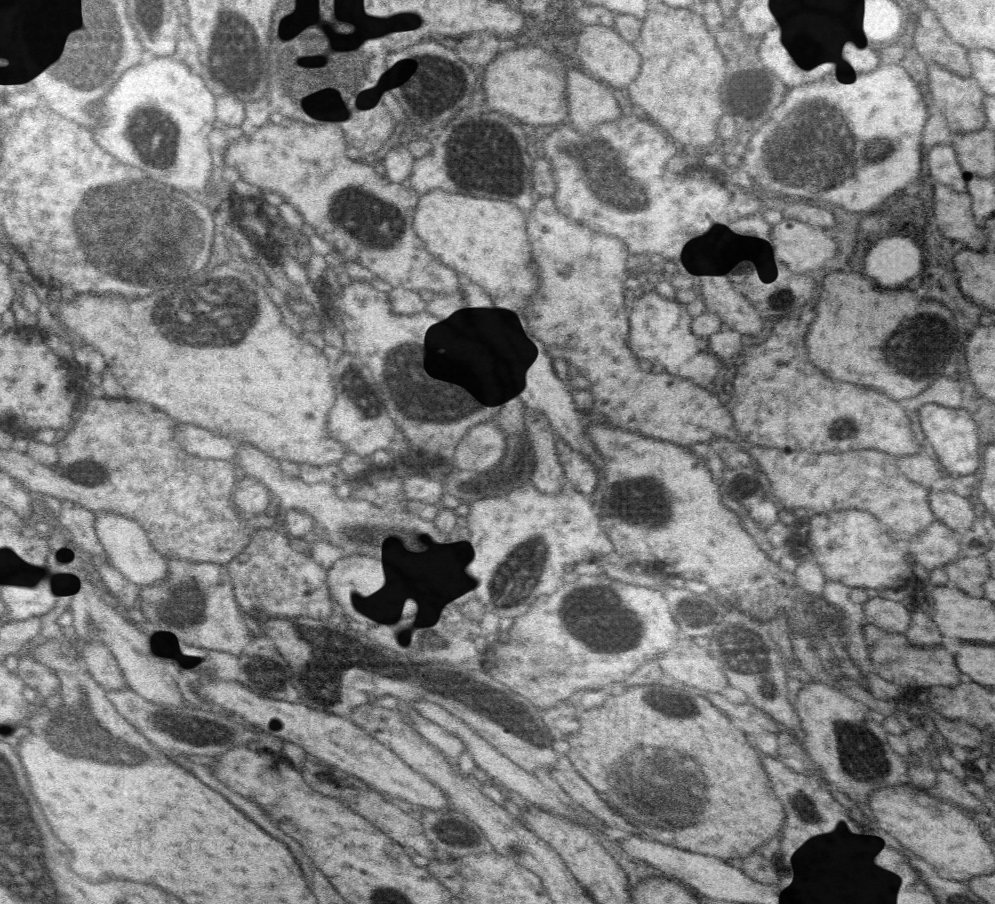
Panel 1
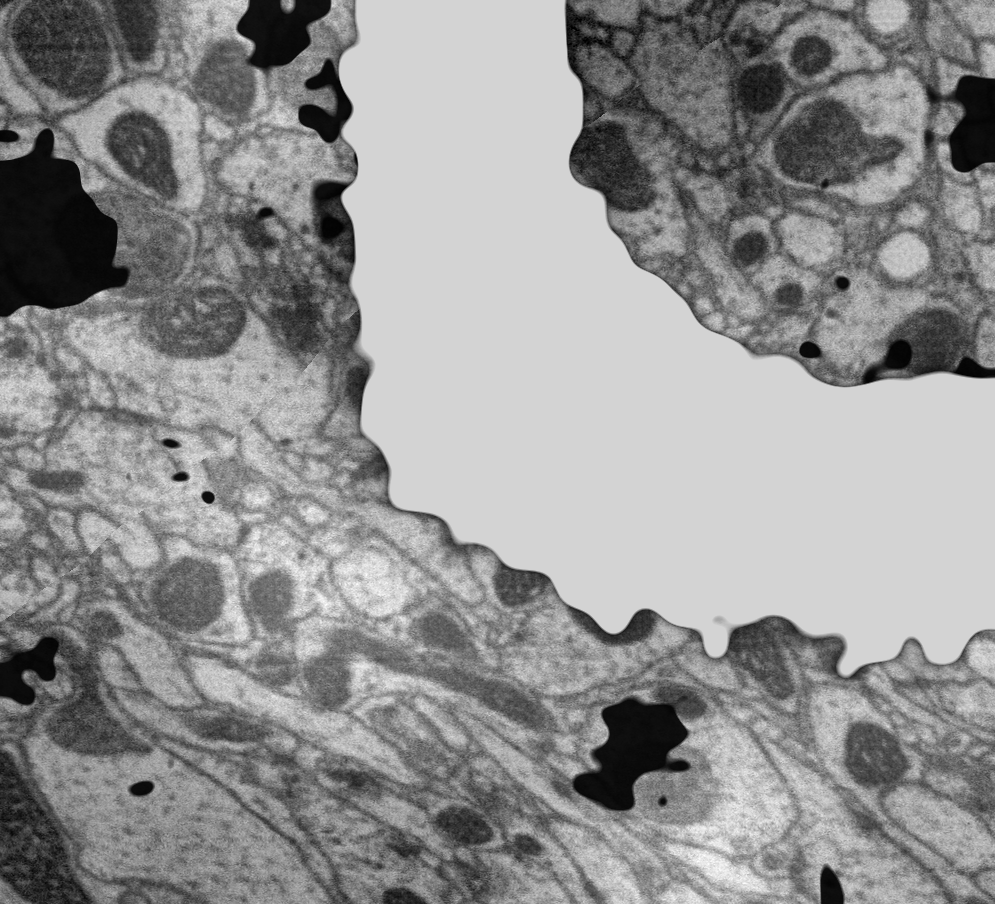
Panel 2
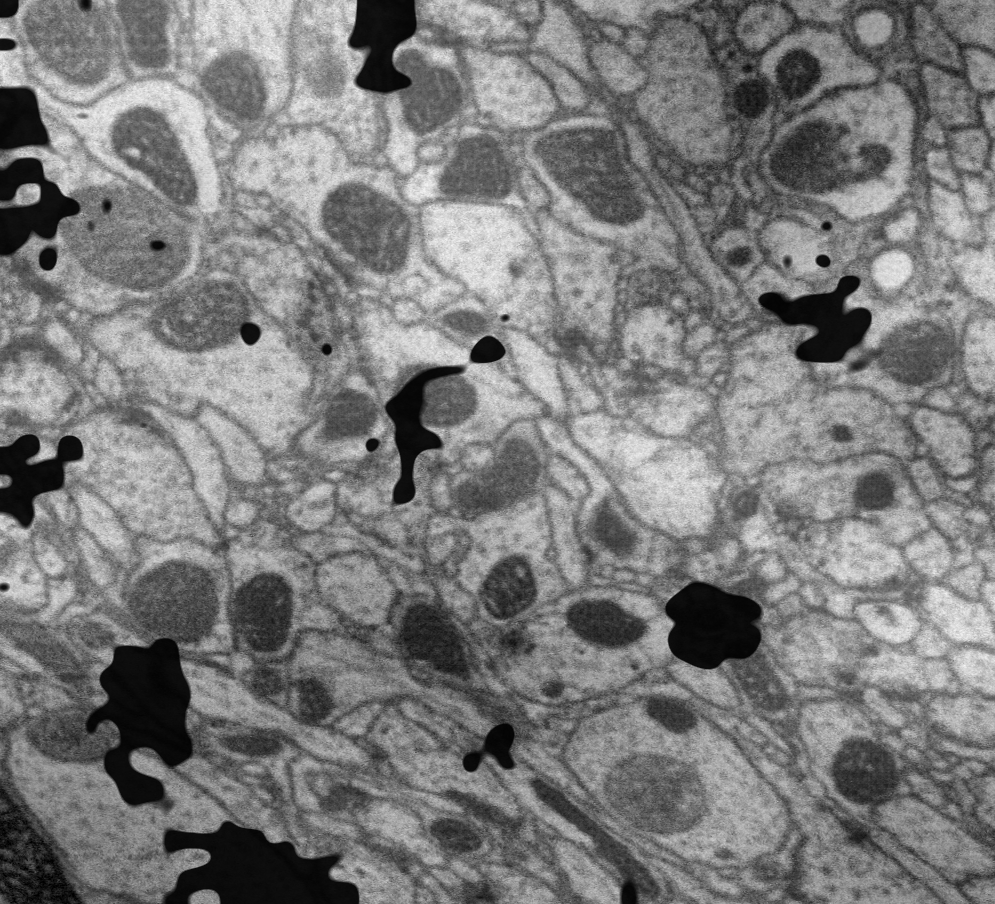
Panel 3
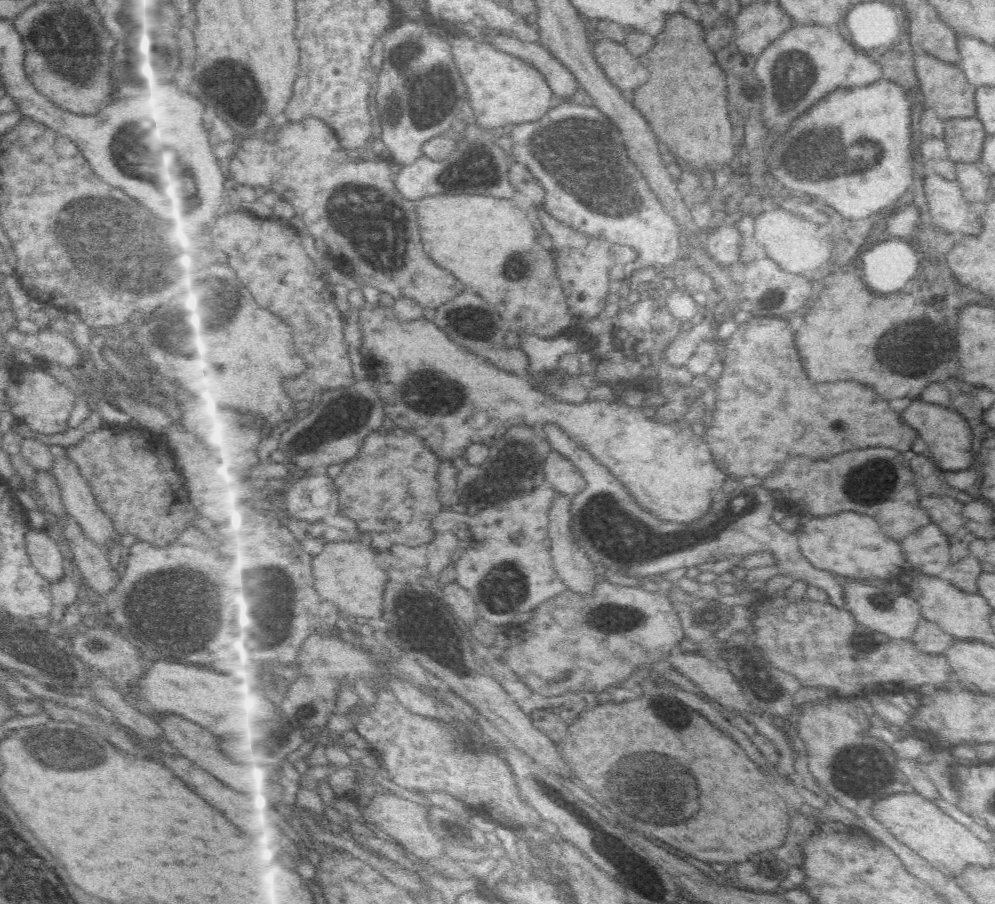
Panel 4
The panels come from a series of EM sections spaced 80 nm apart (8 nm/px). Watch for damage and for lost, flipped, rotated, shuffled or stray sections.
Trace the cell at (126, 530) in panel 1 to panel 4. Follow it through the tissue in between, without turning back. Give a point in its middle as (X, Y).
(75, 494)

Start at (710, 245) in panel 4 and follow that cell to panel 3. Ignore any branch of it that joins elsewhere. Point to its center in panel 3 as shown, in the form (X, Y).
(737, 250)

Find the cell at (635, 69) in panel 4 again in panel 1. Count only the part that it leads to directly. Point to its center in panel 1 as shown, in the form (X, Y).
(600, 48)

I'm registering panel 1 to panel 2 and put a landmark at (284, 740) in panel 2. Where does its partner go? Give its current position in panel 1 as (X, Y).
(274, 748)

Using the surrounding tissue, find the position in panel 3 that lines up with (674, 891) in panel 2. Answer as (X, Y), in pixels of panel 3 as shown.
(664, 899)

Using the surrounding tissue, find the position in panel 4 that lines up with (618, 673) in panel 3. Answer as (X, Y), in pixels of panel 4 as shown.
(617, 665)

